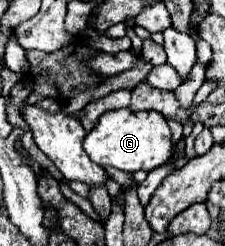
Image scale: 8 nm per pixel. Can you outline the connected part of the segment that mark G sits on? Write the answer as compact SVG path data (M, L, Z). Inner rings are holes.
M130 108L110 110L104 112L94 124L94 128L84 136L84 150L100 166L114 166L126 172L136 170L150 172L166 164L172 156L170 128L166 124L166 118L154 110L140 110L140 112L134 112Z

